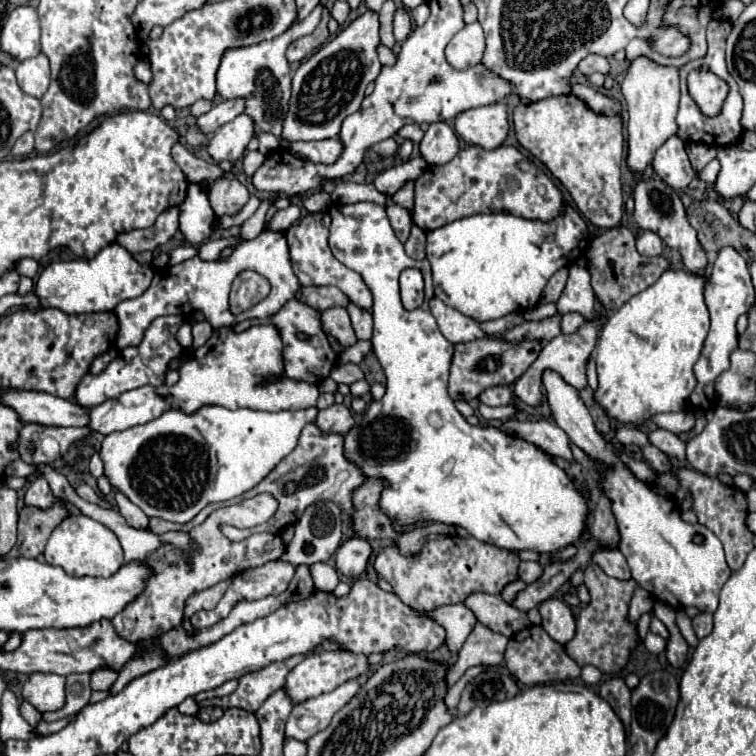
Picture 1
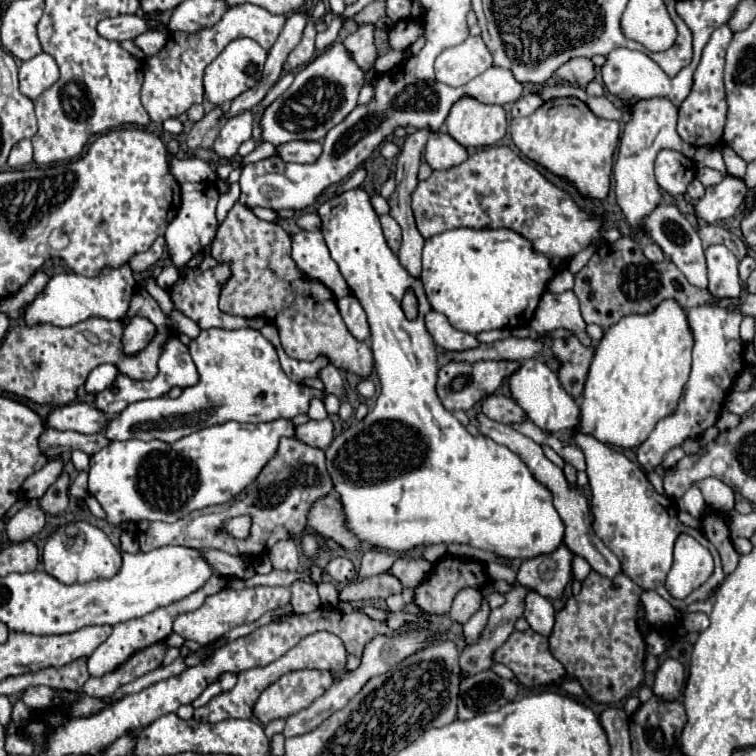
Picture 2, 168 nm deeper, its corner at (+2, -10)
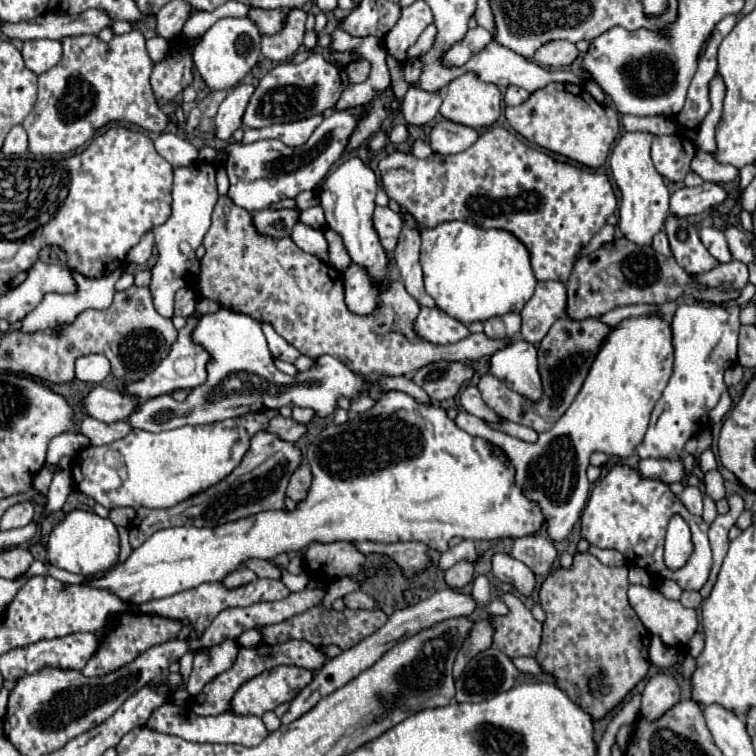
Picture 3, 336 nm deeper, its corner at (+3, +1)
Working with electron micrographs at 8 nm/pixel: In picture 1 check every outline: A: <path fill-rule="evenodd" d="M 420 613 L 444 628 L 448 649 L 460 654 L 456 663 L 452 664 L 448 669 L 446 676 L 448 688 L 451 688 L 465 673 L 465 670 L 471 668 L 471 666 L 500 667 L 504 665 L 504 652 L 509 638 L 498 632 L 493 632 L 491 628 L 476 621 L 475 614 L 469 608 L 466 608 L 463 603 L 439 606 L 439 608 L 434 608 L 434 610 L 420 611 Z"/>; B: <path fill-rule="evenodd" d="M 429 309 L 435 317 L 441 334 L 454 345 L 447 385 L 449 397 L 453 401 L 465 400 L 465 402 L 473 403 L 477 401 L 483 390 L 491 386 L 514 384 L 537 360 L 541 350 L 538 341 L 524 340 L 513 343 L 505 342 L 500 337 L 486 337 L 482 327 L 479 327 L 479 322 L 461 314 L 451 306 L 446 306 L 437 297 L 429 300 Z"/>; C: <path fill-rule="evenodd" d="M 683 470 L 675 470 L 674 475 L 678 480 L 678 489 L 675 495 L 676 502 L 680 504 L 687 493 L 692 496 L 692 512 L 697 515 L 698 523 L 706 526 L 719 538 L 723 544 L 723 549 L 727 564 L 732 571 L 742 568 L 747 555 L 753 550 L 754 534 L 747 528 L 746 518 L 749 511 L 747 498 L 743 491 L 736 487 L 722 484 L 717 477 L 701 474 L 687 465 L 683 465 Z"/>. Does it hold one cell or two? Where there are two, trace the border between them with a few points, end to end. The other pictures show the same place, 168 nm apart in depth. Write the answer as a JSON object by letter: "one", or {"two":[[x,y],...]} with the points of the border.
{"A":{"two":[[476,621],[466,636],[459,653]]},"B":{"two":[[485,337],[469,341],[454,345]]},"C":"one"}

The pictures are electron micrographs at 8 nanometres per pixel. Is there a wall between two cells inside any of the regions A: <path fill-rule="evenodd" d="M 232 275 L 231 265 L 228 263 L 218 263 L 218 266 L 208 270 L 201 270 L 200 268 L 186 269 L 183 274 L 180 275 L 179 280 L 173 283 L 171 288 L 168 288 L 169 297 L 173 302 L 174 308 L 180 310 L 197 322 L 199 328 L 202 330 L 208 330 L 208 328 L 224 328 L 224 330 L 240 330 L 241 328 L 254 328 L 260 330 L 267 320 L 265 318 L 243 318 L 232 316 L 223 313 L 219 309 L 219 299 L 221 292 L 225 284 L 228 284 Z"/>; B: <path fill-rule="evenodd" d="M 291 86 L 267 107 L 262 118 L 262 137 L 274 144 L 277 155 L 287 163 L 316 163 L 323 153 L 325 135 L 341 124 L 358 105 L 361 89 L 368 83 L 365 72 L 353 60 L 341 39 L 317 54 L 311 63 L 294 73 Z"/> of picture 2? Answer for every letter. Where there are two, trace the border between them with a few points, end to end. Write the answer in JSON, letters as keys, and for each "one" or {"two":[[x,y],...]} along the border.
{"A":"one","B":{"two":[[321,143],[318,141],[294,140],[281,143],[277,147]]}}

